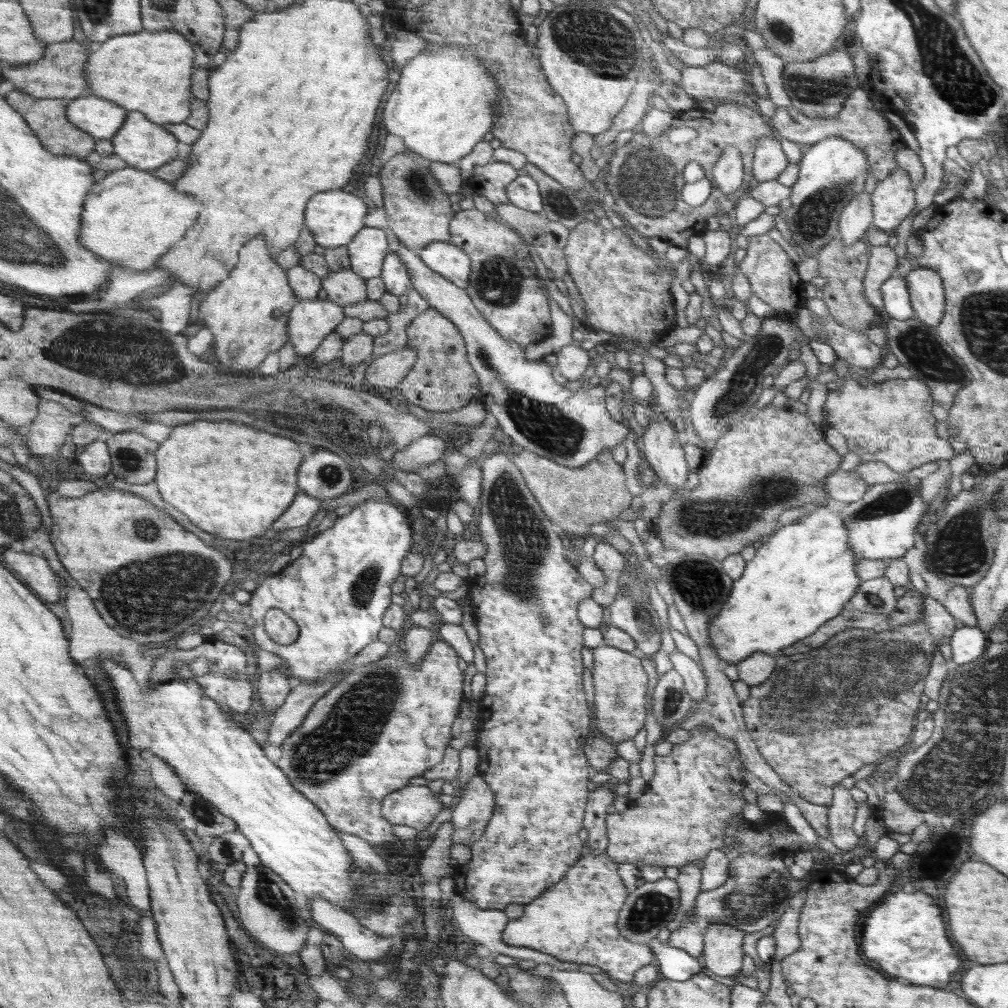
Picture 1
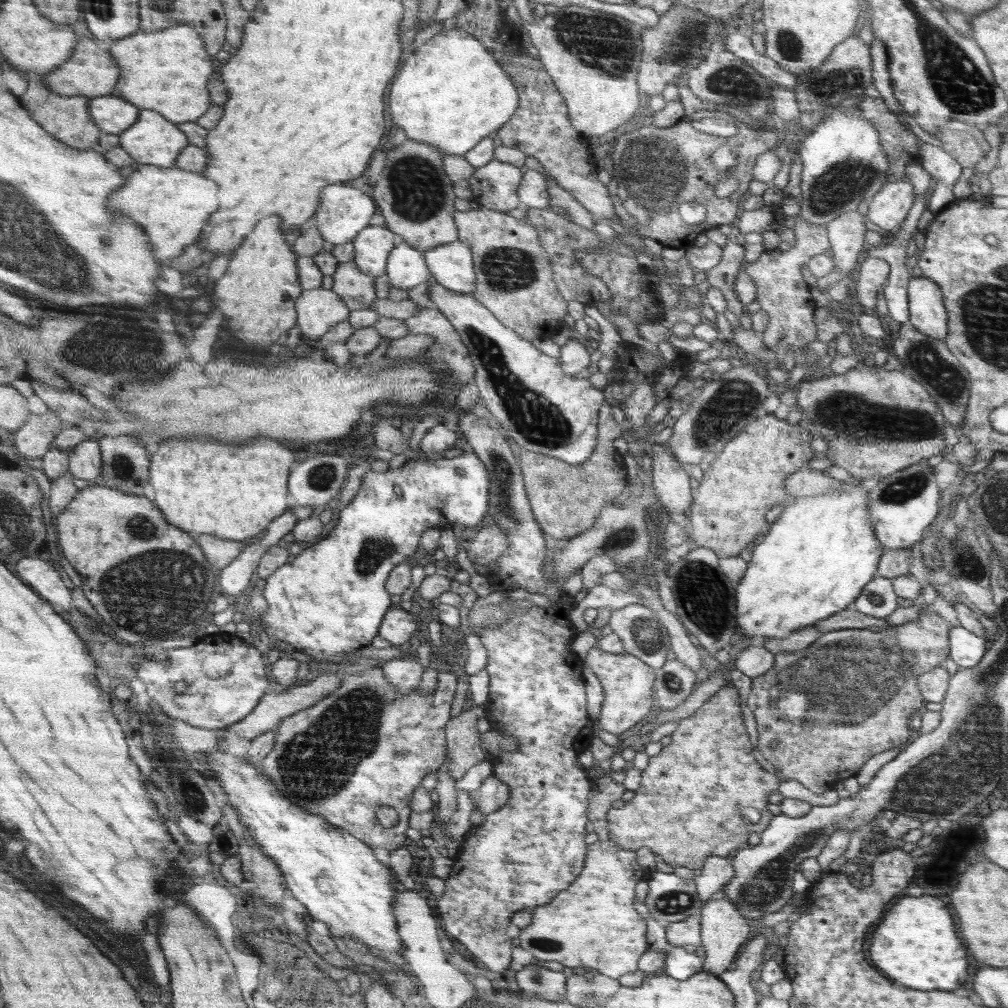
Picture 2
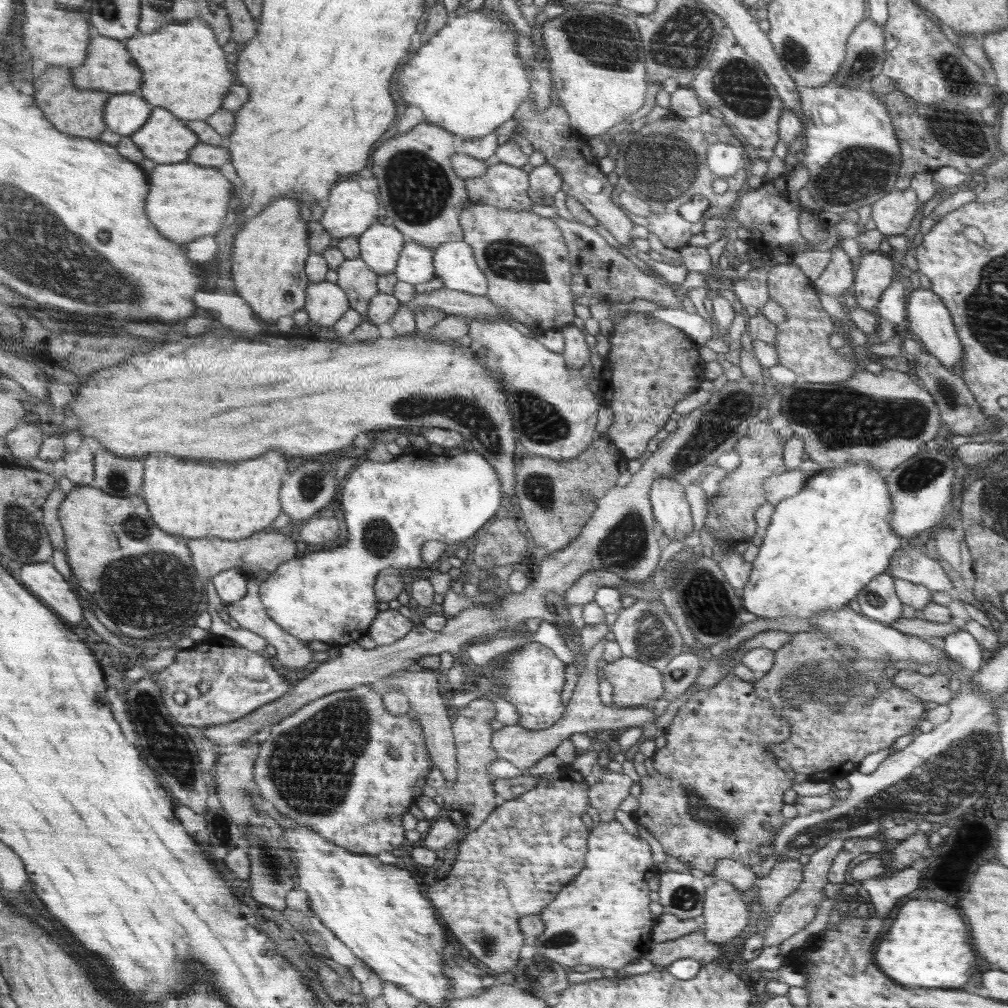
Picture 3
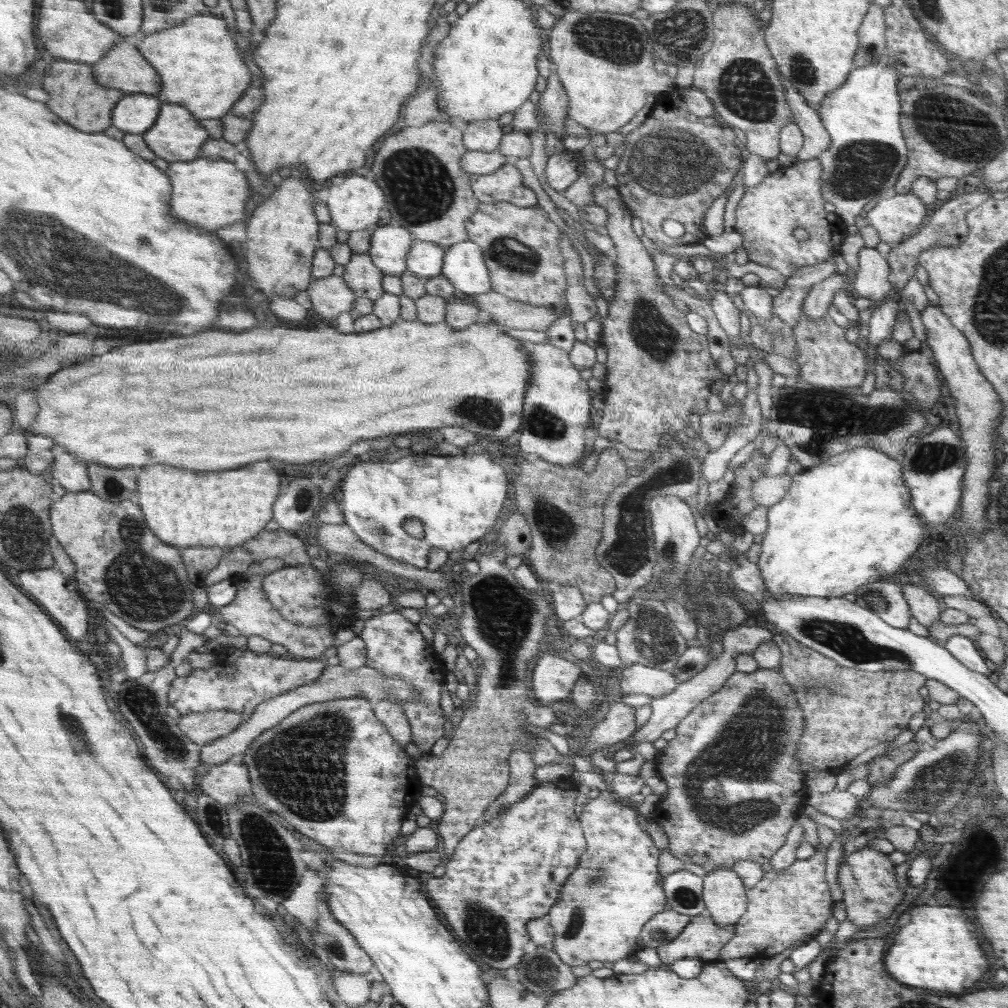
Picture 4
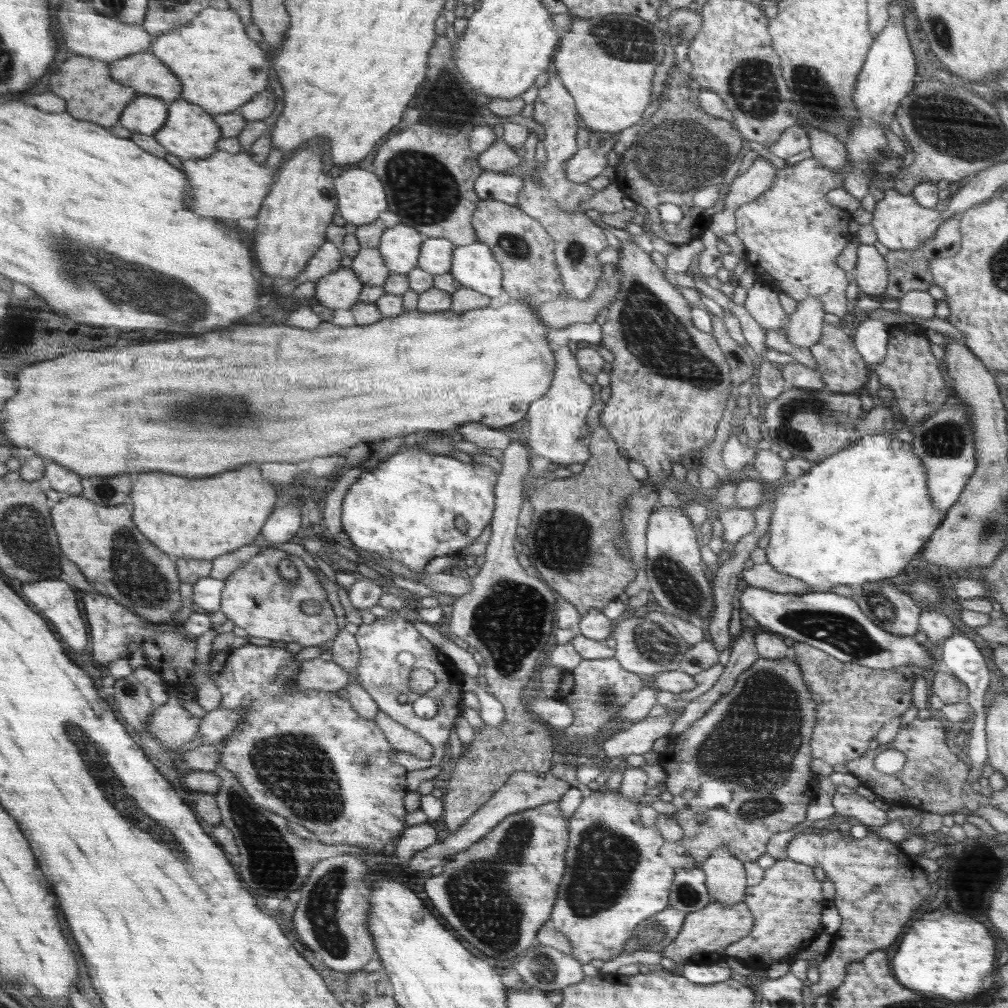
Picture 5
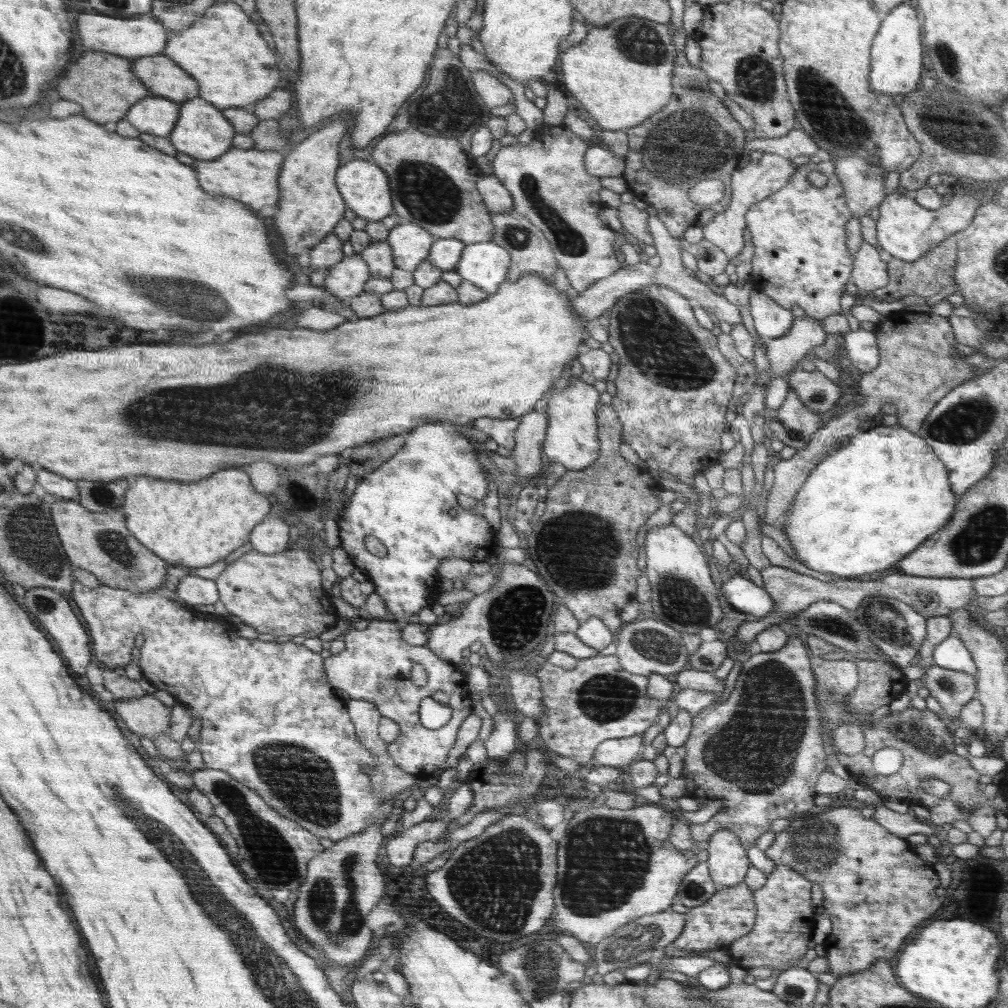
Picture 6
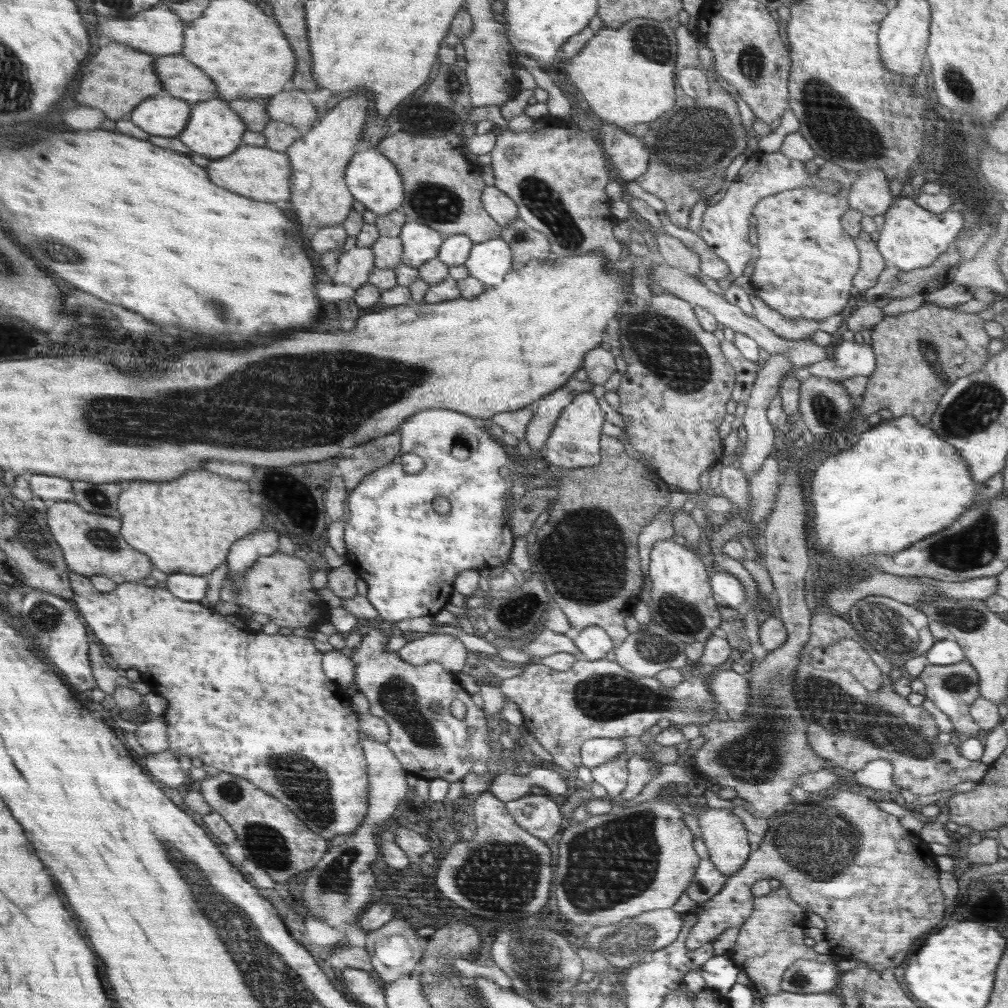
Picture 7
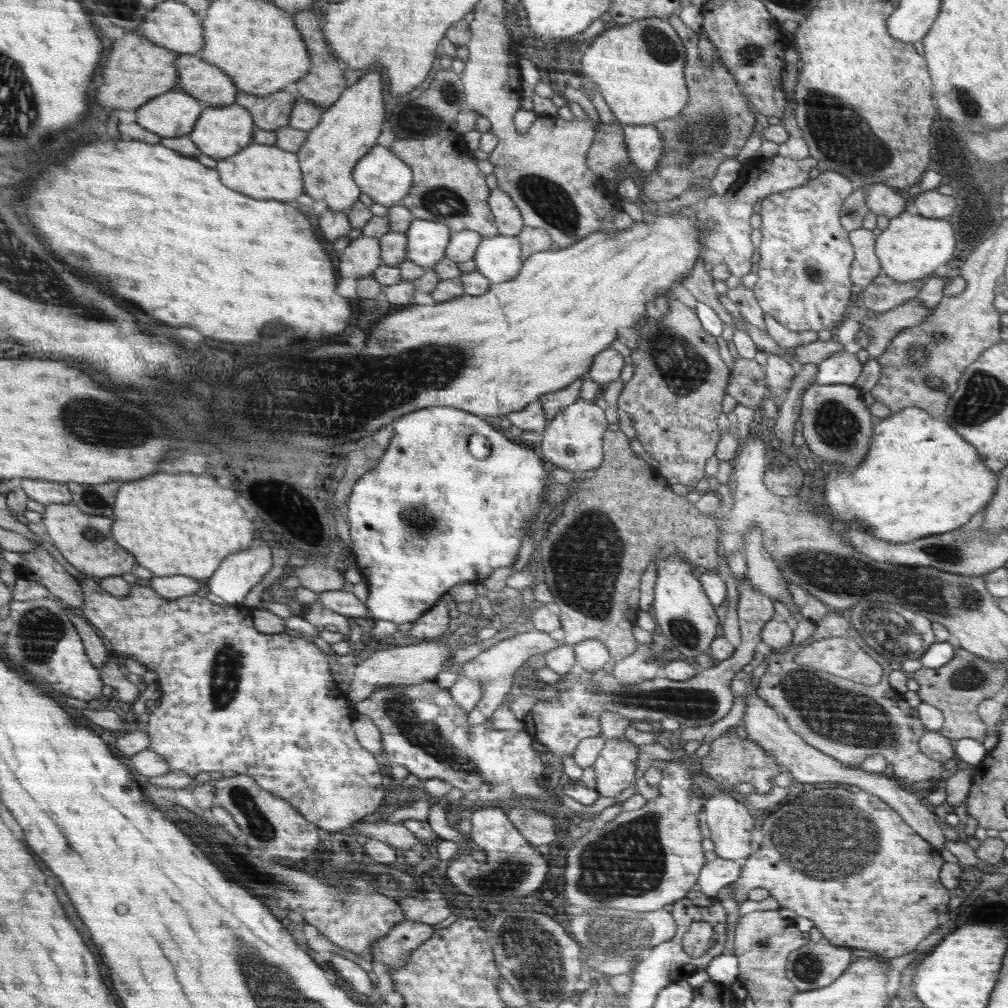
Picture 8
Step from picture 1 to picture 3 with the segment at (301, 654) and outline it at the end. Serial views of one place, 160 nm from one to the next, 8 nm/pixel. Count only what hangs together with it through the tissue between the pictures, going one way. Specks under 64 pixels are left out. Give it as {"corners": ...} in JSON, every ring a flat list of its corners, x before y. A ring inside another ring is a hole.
{"corners":[[416,450,416,452,400,452,397,456,402,456,398,460,390,462,364,462,364,464,357,464,354,466,350,473,344,479,344,490,341,492,341,496,337,503,340,504,341,511,345,518,346,526,348,529,348,541,343,546,338,546,335,549,328,549,327,551,315,551,306,553,302,558,298,557,286,562,283,562,270,576,262,582,260,585,260,600,264,609,266,609,267,616,278,625,278,627,286,630,290,635,299,638,300,640,312,641,320,640,332,646,343,647,351,641,356,641,370,631,370,625,372,625,379,615,379,611,376,608,378,600,375,596,375,578,379,575,380,571,387,568,401,569,404,566,420,566,422,564,422,558,420,558,420,548,426,540,439,540,446,544,456,544,460,540,466,540,470,538,478,528,482,528,500,508,502,504,502,481,500,479,497,469,480,453,477,451,465,451,458,453,455,456,435,455,429,450]]}

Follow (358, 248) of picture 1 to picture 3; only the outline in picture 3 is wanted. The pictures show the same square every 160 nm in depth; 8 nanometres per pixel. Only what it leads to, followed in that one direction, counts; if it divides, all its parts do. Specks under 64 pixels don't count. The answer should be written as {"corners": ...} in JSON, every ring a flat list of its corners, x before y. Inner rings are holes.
{"corners":[[373,224,358,236,359,258,378,275,392,273,406,246,404,235,394,225]]}

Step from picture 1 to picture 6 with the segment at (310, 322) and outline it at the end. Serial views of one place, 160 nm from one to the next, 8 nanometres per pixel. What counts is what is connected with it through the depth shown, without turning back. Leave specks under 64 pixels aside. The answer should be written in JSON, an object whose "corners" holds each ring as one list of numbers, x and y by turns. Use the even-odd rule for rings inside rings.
{"corners":[[358,253,352,257,344,256,343,259,329,268,323,288,343,301,363,293,371,271,367,261]]}

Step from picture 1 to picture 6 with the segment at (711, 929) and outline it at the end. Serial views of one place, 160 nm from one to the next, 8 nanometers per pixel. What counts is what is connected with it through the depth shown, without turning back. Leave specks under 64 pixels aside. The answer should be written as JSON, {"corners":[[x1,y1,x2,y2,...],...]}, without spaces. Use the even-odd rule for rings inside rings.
{"corners":[[728,828,717,830,709,842,708,859,710,878,718,891,735,887,746,878,750,862,738,837]]}

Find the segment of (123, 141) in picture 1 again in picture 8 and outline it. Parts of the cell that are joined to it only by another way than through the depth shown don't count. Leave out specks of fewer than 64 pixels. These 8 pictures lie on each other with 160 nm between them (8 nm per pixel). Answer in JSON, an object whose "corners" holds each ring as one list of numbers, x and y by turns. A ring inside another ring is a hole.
{"corners":[[234,104,226,107,210,107,204,110,199,122,194,126,190,139,202,153,216,161,238,155,243,148,252,144,256,132,254,118,248,109]]}

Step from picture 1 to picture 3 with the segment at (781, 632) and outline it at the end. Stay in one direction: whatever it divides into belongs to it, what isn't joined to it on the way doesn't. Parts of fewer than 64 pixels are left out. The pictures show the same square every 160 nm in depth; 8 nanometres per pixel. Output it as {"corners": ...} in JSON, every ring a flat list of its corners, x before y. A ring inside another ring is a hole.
{"corners":[[867,460,853,462,844,468,823,469,810,476,796,496,775,504,763,542,751,562,753,567,748,582,742,590,746,616,810,619,820,611,838,611,846,607,875,576,886,572,894,561,896,550,906,544,888,521,894,510,886,474,875,470]]}

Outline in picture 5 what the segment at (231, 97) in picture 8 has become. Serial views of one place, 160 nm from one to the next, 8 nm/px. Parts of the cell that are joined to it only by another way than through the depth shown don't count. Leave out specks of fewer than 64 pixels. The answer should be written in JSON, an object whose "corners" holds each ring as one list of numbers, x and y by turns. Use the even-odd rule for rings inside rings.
{"corners":[[150,50,115,60,112,62,110,69,111,76,116,81,119,81,120,84,130,85,139,95,159,97,168,104,182,96,182,81,168,68,168,65,164,64,163,61]]}

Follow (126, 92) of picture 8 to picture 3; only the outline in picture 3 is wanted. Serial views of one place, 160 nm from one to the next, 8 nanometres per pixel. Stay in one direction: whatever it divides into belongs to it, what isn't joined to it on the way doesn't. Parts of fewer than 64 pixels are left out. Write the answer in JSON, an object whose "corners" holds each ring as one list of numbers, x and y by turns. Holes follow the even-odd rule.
{"corners":[[50,65,44,74,36,77,33,85,36,106,43,110,48,120,60,130,60,133,96,141,108,130,105,110,112,94,100,90,80,89,72,79,72,67]]}

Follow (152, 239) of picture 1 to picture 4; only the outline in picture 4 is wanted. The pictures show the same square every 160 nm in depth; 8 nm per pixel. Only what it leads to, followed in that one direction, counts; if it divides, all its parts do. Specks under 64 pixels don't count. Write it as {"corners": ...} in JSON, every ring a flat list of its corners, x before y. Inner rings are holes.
{"corners":[[203,158,173,162,166,170,166,174,172,174,171,181,176,192,172,190,172,210,176,212,178,220,188,220,192,228,204,228,204,230,216,230,220,226,234,224,244,216,244,204,250,198,248,180,246,176,236,170,236,166,229,160,212,160]]}

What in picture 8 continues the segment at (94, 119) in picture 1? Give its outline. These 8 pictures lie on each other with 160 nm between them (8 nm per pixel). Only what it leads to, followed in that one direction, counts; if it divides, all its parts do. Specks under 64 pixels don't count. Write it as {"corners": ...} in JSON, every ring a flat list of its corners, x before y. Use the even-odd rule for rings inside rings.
{"corners":[[174,90,138,108,136,124,166,138,190,135,208,106,190,93]]}

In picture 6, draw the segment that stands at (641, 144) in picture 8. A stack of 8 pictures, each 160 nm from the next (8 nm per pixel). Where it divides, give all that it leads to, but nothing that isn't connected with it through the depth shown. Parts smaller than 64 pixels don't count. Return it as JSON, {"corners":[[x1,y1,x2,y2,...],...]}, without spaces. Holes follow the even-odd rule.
{"corners":[[594,141,591,150,586,152,587,170,592,176,616,176,623,177,626,170,625,157,620,157,602,142]]}

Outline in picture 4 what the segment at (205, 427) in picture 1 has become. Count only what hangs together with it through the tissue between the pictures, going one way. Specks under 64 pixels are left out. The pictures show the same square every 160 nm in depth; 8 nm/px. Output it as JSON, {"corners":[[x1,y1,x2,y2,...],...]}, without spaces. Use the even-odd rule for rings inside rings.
{"corners":[[266,460,228,472,192,472,154,464,138,474,137,500,144,508,143,516,148,516,148,528,180,550,191,546,240,546,272,520,272,506,280,492,280,476]]}

